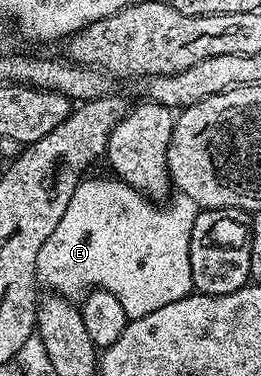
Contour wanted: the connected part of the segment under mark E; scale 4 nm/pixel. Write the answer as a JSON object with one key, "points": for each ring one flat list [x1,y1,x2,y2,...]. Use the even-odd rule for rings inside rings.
{"points":[[81,180,74,195,70,195,70,204,62,219,58,219,58,227,50,231,46,243,42,243,42,251,38,251,36,276,39,284,49,285,53,294,69,299,80,299,91,290,104,289,122,303,128,319,148,315,191,294,190,231,194,231,194,219,201,210,194,199,176,195,167,203,153,204,125,181,88,180]]}

